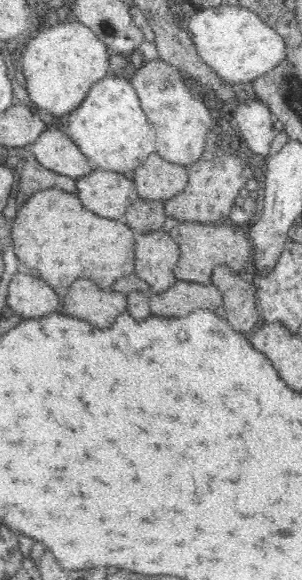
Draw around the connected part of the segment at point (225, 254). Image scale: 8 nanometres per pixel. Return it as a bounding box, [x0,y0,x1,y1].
[167,221,252,284]

